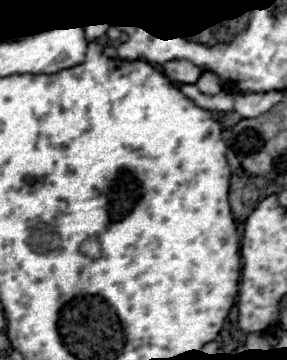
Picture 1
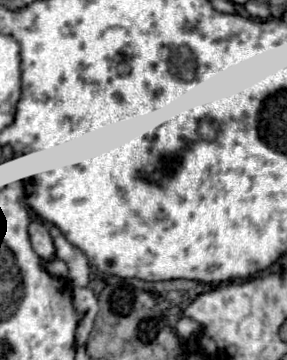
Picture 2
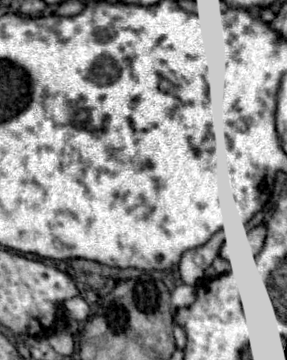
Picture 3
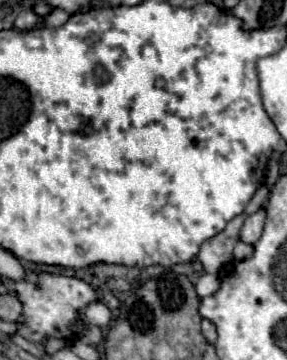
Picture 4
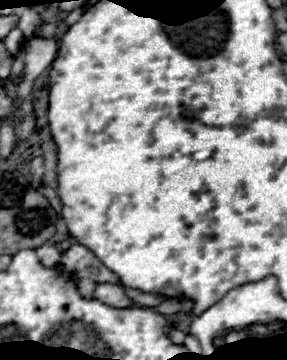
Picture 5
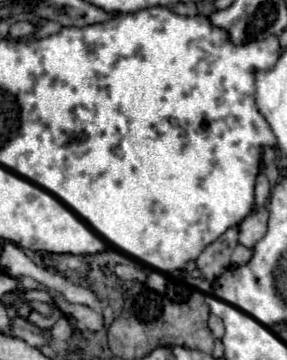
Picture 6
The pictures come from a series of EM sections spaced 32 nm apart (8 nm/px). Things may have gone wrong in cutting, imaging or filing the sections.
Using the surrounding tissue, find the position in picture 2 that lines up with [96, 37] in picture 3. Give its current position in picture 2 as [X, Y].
[194, 30]

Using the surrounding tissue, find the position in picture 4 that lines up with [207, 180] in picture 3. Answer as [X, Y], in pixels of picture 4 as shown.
[212, 169]

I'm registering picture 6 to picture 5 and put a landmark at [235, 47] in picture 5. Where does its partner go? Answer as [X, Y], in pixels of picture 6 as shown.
[18, 82]

